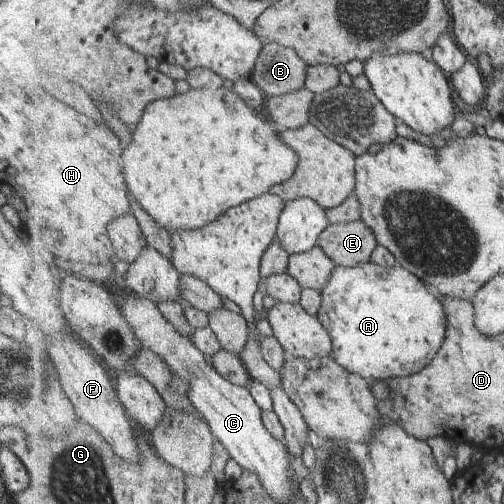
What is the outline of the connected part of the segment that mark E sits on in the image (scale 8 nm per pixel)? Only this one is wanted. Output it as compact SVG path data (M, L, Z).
M363 219L333 223L321 234L318 245L339 266L354 267L372 260L378 237Z

